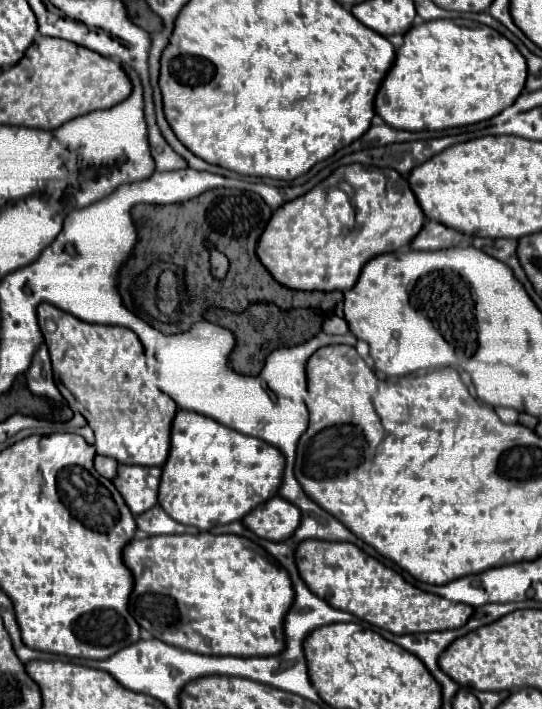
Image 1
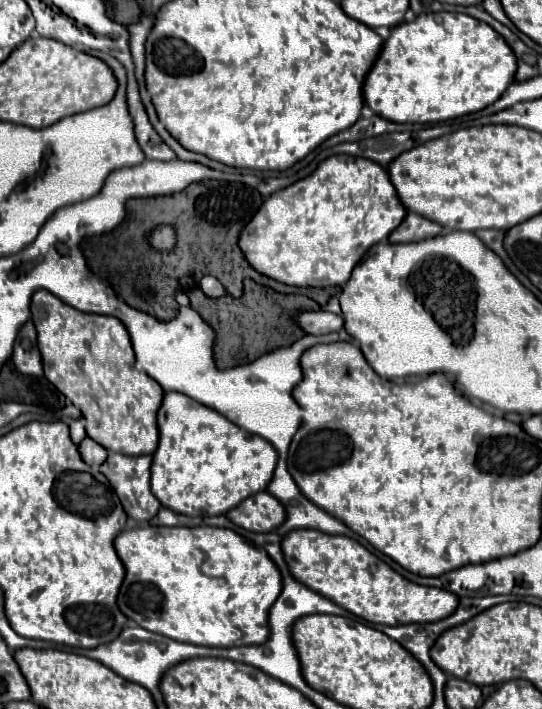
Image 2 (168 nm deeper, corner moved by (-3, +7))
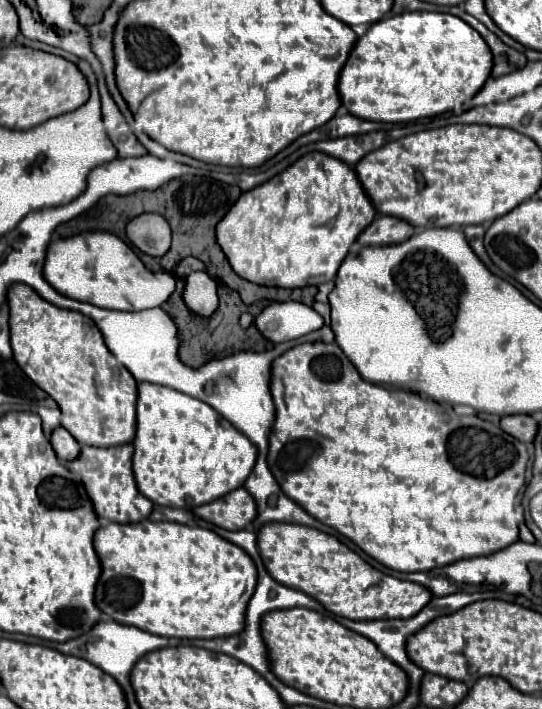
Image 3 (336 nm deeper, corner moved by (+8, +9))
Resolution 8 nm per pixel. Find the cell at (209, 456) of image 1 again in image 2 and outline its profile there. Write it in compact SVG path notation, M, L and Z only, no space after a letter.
M180 393L164 395L162 407L158 411L158 429L160 429L160 443L152 461L152 481L150 481L152 493L164 507L176 513L192 517L224 515L230 509L238 507L244 499L264 491L274 475L278 453L266 439L236 427L218 411L204 407L194 399L188 399L186 395Z

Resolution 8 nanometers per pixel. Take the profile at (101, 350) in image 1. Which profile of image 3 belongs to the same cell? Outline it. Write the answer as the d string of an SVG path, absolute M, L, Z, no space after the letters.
M25 283L9 287L7 305L15 363L37 387L57 401L61 425L77 443L93 447L131 443L135 437L137 381L105 347L95 323L77 311L47 303Z

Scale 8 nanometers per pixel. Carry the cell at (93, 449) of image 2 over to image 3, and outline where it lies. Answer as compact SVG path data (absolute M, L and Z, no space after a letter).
M57 427L53 429L51 433L51 445L53 445L53 451L57 455L57 459L67 465L69 461L73 461L73 457L77 457L77 451L79 451L79 443L71 437L71 433L63 427Z

